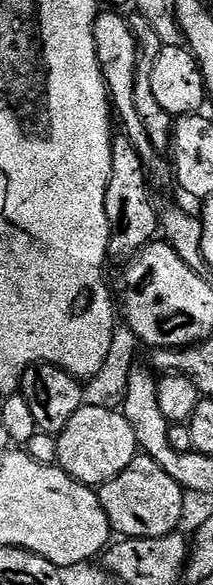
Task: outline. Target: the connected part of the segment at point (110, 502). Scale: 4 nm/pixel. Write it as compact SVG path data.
M136 454L124 471L98 488L97 494L116 536L125 539L165 537L180 530L185 498L183 487L177 485L177 481L173 481L173 477L169 477L169 473L165 473L165 469L148 455Z

